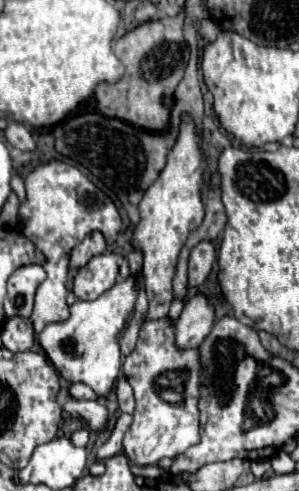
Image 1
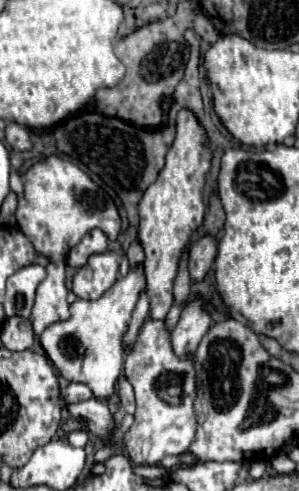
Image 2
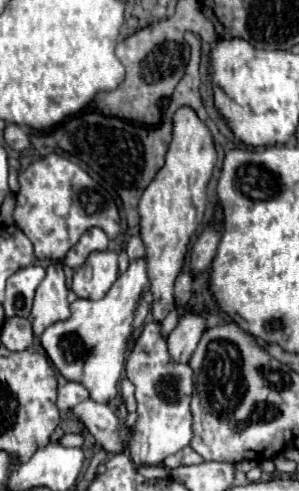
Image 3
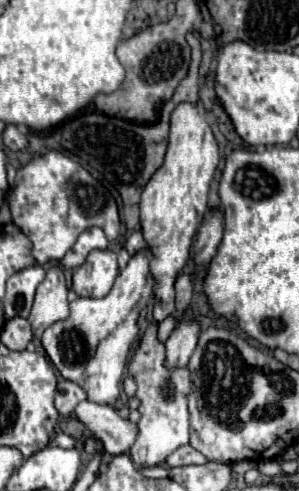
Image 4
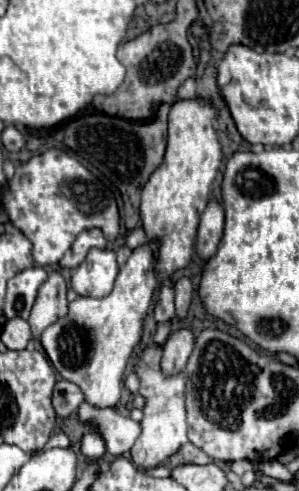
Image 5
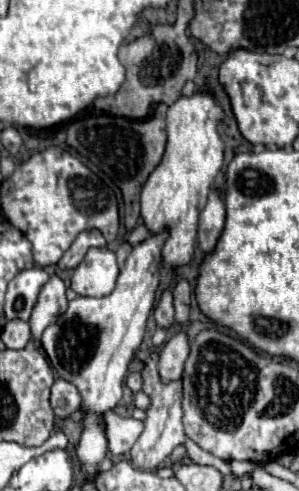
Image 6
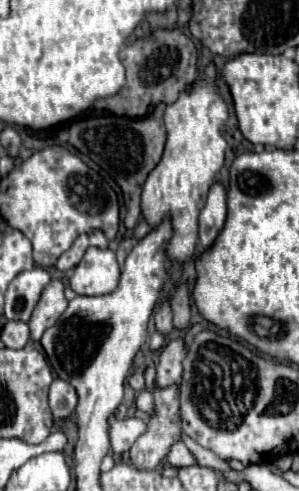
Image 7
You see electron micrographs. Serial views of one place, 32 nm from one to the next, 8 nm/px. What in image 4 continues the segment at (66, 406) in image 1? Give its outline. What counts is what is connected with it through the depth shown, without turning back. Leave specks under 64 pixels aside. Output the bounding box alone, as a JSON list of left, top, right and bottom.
[74,400,138,456]

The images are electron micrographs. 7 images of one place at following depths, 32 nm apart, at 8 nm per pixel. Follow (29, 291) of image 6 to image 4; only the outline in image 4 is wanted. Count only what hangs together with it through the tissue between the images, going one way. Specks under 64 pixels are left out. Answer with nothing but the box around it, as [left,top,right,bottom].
[4,264,46,318]

